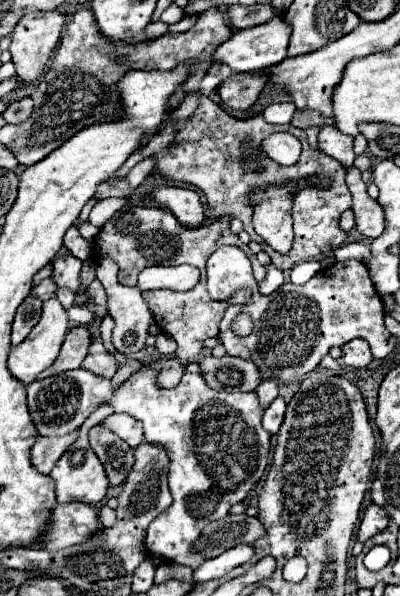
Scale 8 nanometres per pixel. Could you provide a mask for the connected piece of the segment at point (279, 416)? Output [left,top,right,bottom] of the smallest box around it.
[262,397,286,435]

